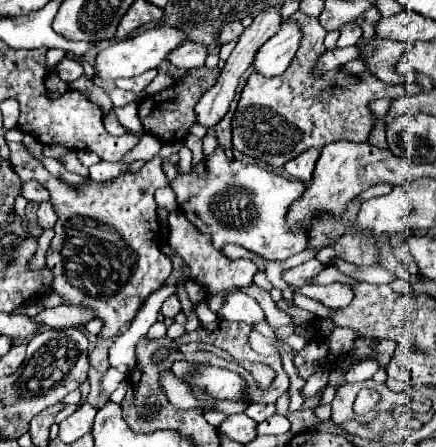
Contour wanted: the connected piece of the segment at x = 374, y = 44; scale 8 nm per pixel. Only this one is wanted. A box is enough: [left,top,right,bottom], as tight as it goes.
[360,38,408,84]

